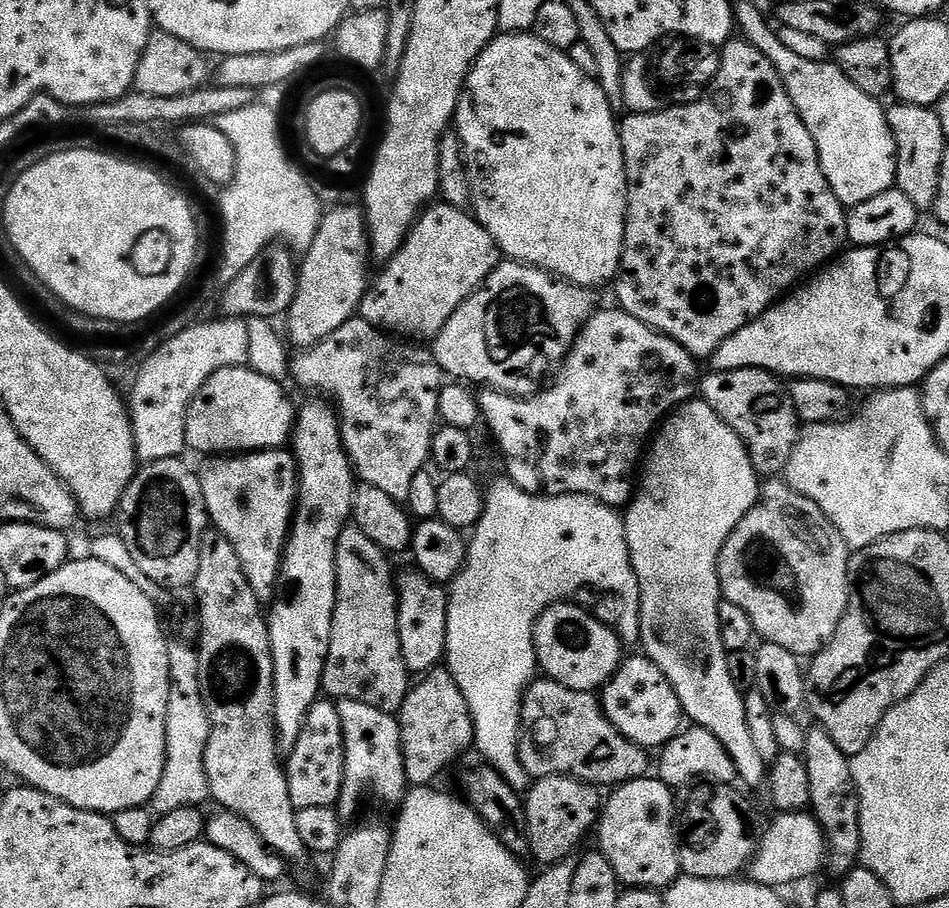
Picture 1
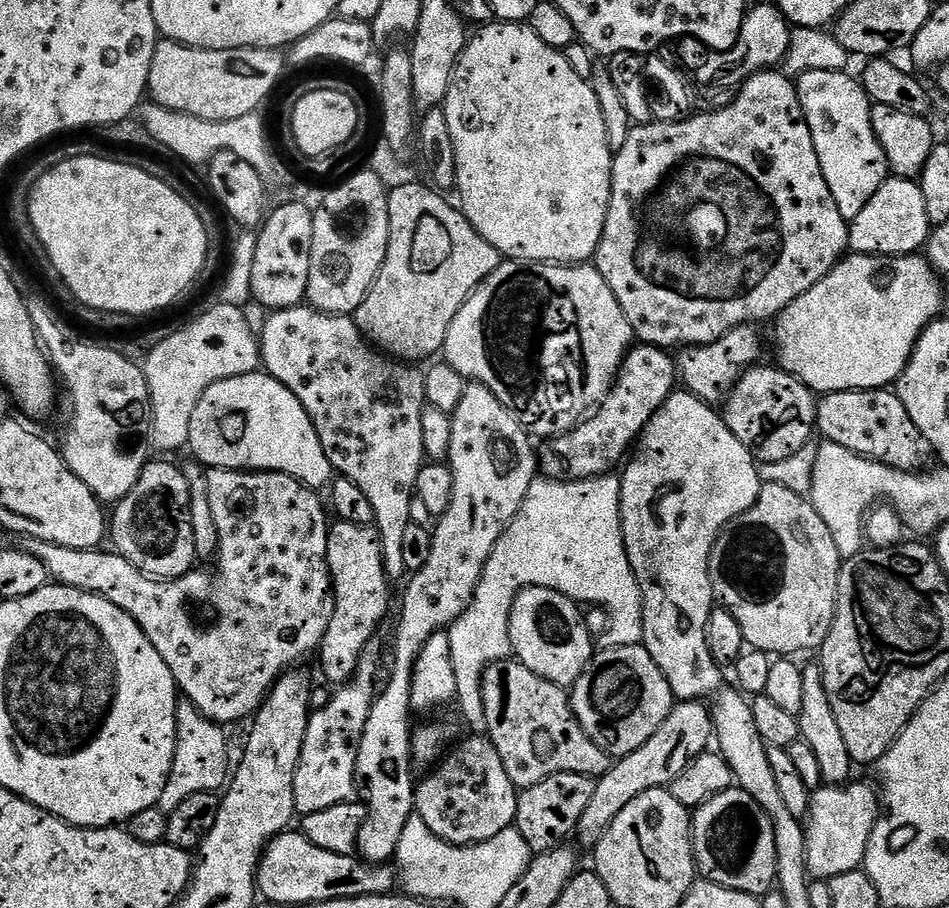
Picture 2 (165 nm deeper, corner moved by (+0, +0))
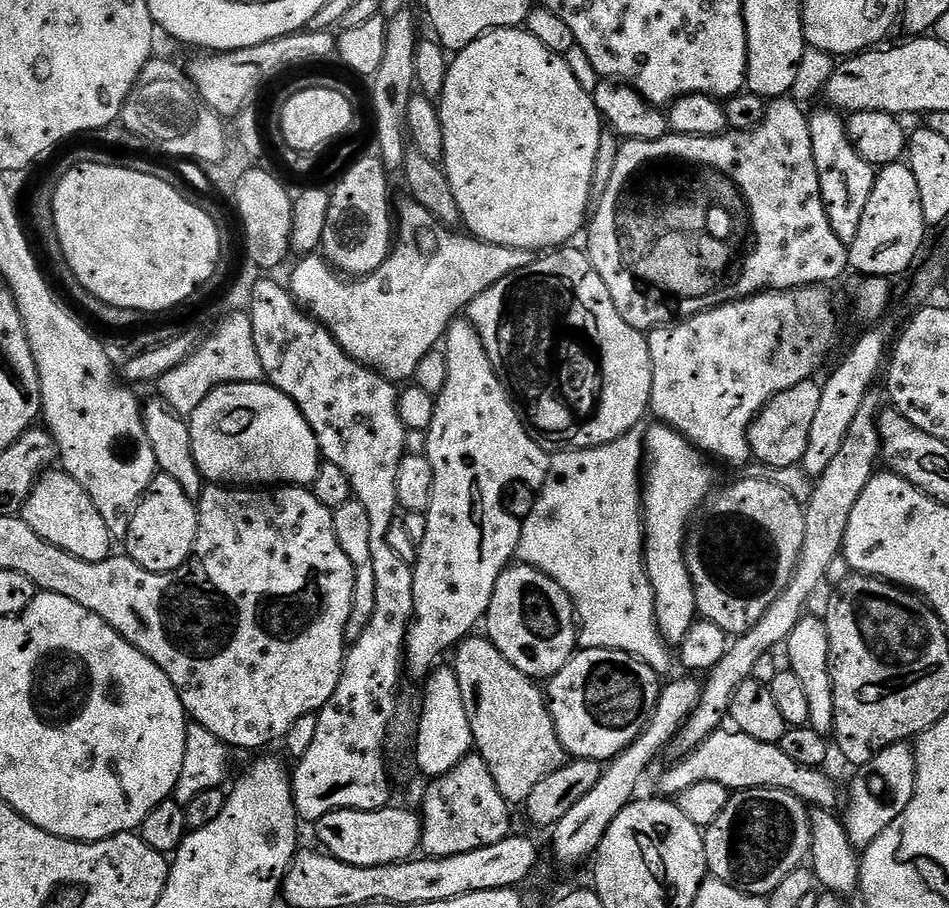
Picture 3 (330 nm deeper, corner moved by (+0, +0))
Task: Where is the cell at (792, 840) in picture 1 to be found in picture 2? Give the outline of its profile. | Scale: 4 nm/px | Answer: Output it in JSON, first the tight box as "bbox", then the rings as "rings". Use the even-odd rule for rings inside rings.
{"bbox":[804,783,882,881],"rings":[[[856,783],[821,786],[812,792],[804,833],[808,871],[817,880],[830,881],[838,874],[850,874],[863,865],[870,834],[880,819],[882,796],[875,787]]]}

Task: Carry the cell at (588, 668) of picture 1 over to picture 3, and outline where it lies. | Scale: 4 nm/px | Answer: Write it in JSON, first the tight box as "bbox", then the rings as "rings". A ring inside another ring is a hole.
{"bbox":[486,562,578,678],"rings":[[[519,562],[513,563],[511,566],[504,569],[504,573],[498,578],[498,582],[494,586],[494,598],[490,598],[490,606],[486,617],[486,628],[488,624],[488,632],[486,631],[487,639],[492,641],[492,645],[498,649],[506,659],[513,664],[518,670],[522,670],[528,676],[533,678],[551,678],[558,674],[558,670],[562,670],[562,666],[566,666],[566,662],[570,662],[570,658],[577,651],[578,643],[576,644],[576,628],[578,632],[578,612],[572,606],[572,598],[566,594],[566,590],[562,590],[562,586],[558,586],[558,582],[554,582],[554,578],[550,578],[546,574],[542,574],[537,568],[531,568],[528,564]]]}

